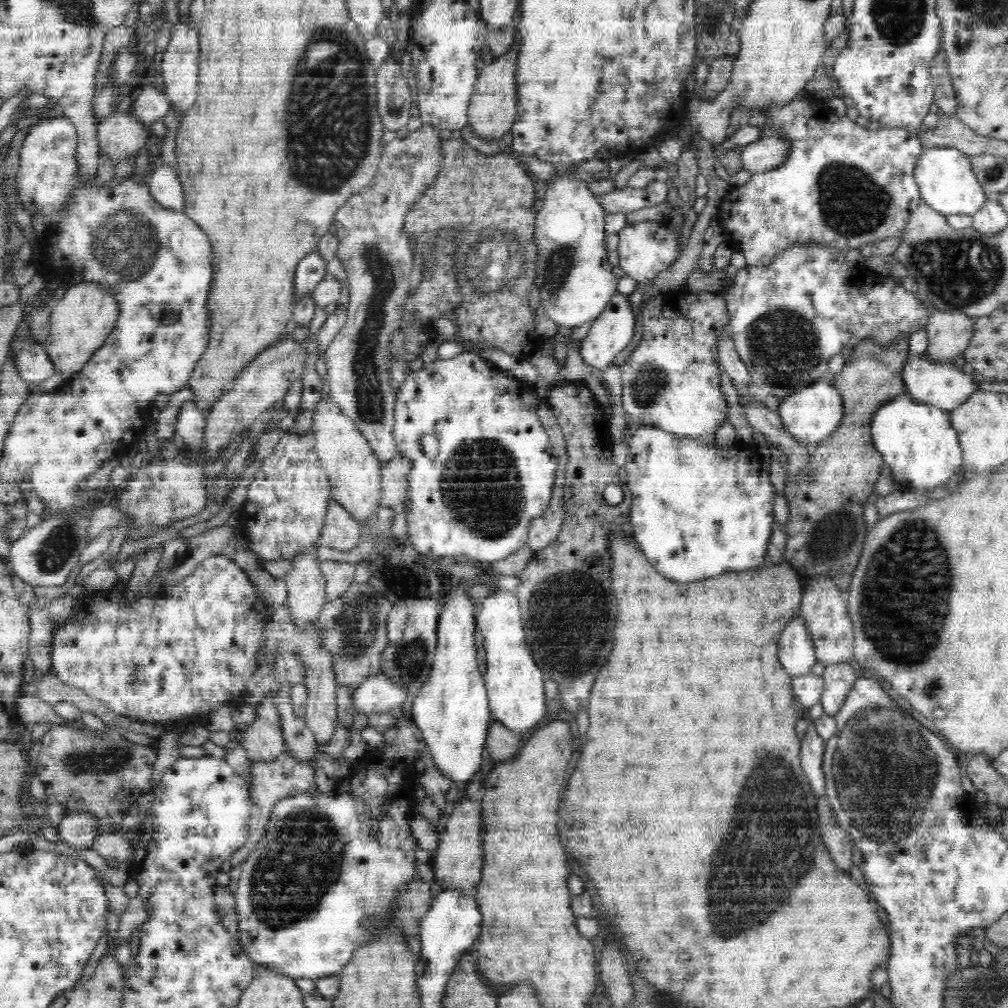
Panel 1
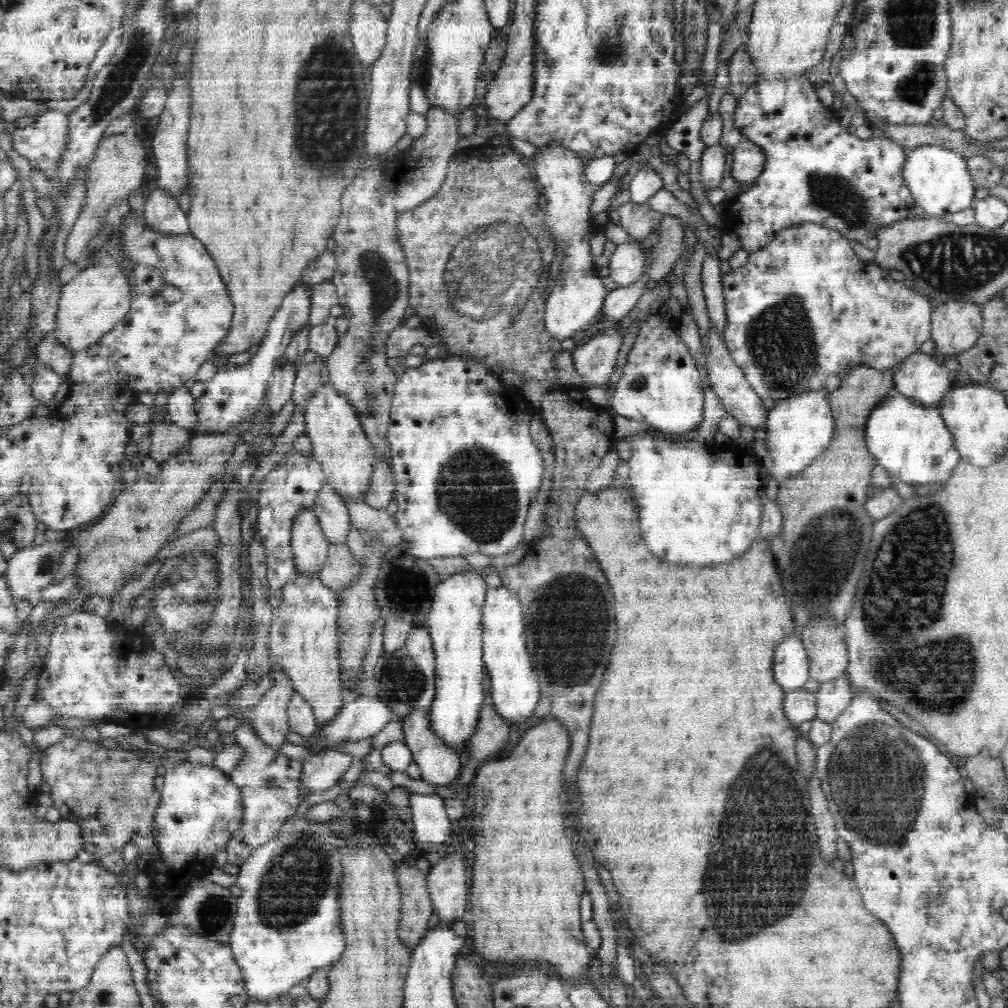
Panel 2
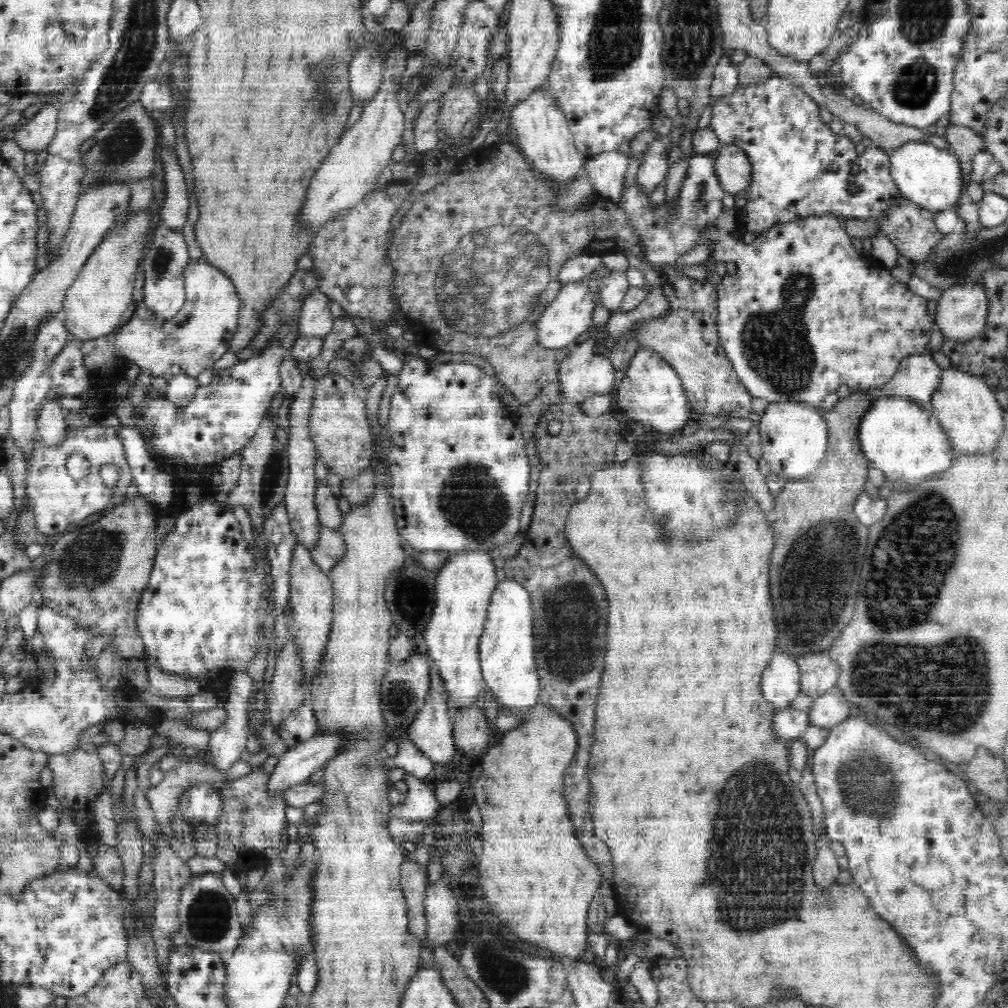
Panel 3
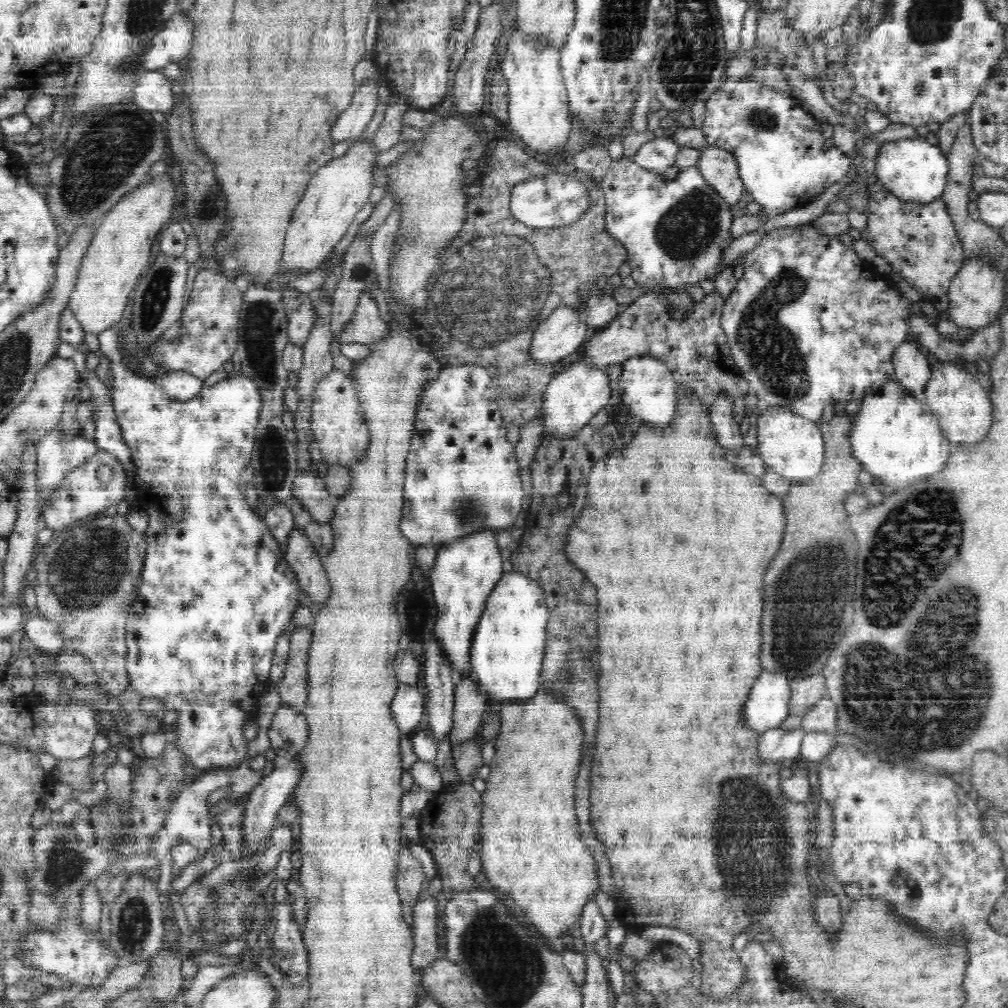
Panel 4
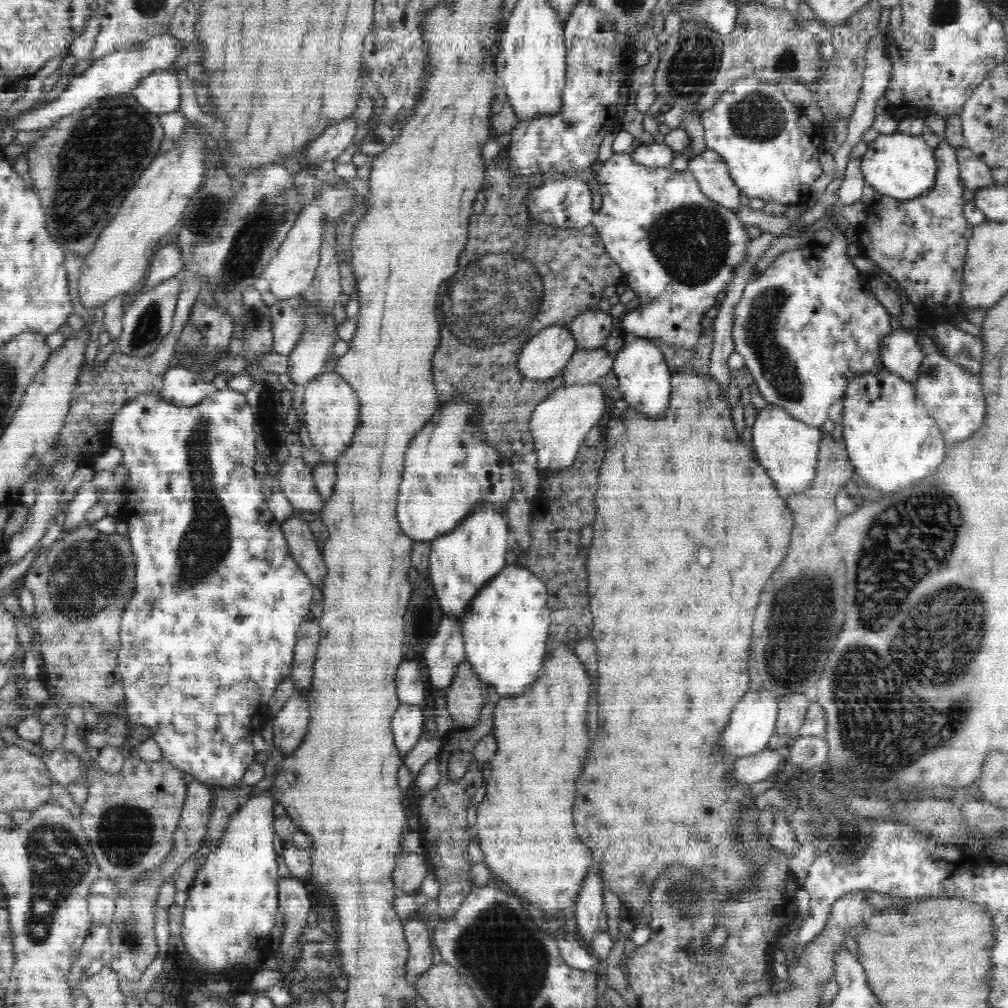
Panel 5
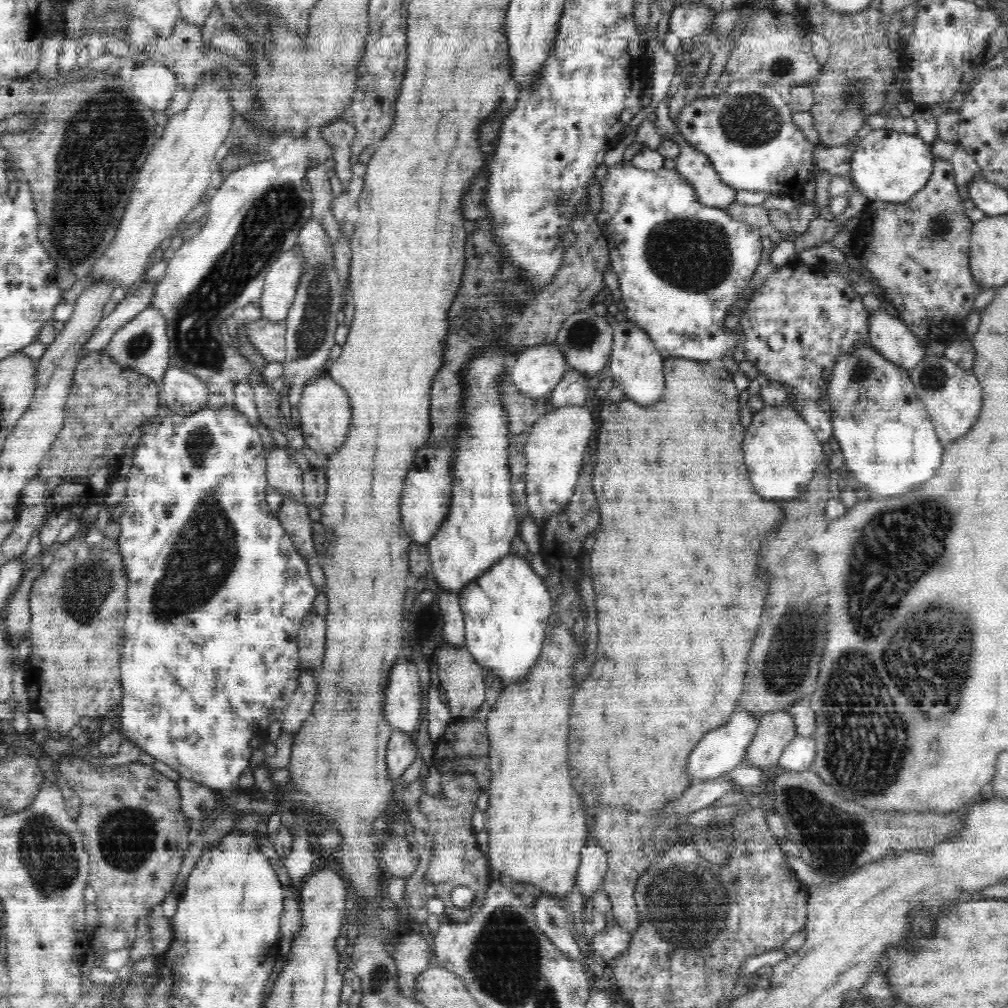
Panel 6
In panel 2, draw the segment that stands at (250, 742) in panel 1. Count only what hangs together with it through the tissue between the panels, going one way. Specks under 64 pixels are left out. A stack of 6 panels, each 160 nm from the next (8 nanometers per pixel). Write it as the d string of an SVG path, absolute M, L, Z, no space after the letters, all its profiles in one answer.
M278 663L271 666L271 684L260 702L251 707L242 718L250 721L264 744L278 750L287 741L289 720L288 704L295 690L290 677Z

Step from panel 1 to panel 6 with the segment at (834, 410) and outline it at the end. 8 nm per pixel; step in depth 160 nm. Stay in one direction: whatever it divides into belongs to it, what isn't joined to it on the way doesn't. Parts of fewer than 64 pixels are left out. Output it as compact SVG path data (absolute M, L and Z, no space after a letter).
M764 406L760 412L753 414L748 430L746 430L746 438L744 438L744 462L748 466L748 474L752 474L752 486L756 494L760 494L766 500L778 498L779 501L798 497L806 484L815 478L814 474L820 462L824 462L825 451L816 433L792 406Z

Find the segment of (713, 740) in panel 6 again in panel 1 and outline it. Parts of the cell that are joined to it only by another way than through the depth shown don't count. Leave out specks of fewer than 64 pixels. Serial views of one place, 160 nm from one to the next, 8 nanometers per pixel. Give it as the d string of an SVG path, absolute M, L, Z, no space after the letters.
M799 614L786 625L779 638L777 655L780 664L791 678L806 676L816 662L812 633L808 633Z

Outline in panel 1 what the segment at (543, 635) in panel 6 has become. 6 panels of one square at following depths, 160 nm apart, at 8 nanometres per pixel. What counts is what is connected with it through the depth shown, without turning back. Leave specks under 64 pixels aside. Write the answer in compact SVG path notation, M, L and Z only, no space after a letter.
M512 590L490 591L476 614L476 624L484 640L487 665L484 682L493 718L518 733L529 731L540 724L547 712L544 674L536 666L532 651L525 641L523 618L516 593Z

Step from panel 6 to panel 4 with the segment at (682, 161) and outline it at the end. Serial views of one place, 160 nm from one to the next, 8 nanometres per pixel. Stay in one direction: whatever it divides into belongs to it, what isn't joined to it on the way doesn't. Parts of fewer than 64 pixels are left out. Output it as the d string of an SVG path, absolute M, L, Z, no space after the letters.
M708 147L702 151L695 166L699 167L704 180L730 207L742 200L745 188L739 177L735 155L731 151Z

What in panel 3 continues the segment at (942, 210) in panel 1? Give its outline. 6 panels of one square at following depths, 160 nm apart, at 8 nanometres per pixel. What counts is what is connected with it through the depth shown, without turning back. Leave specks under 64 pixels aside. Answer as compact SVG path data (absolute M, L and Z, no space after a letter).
M908 142L895 148L891 156L891 177L896 183L902 197L924 207L924 210L934 214L944 209L952 209L960 204L963 192L962 164L959 158L952 154L949 149L938 149L932 144L924 142Z

